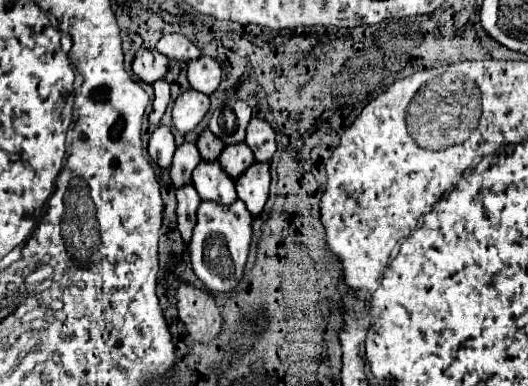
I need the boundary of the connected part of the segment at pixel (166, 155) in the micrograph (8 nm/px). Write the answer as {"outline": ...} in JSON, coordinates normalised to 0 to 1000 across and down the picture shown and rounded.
{"outline":[[[299,329],[280,365],[280,402],[288,407],[288,417],[295,417],[307,438],[318,443],[326,433],[330,391],[333,391],[333,370],[326,345],[314,329]]]}

